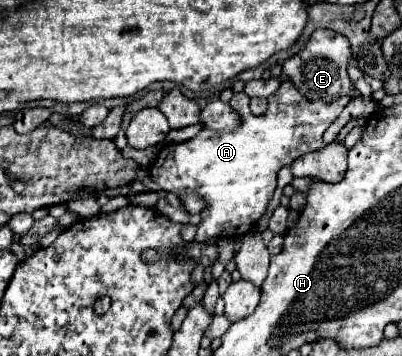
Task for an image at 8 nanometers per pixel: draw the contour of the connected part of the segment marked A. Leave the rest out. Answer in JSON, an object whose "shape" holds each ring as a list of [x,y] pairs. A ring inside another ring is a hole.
{"shape":[[[283,80],[279,90],[269,96],[267,112],[263,116],[253,116],[249,112],[249,96],[245,92],[236,93],[229,104],[243,120],[237,132],[213,132],[203,128],[191,140],[167,144],[151,166],[153,182],[165,192],[175,192],[179,196],[197,194],[205,200],[201,224],[195,232],[197,242],[221,236],[241,236],[263,216],[277,188],[279,168],[291,164],[297,156],[323,148],[323,132],[341,114],[349,100],[351,96],[341,96],[331,104],[325,104],[323,100],[309,102],[289,80]]]}

